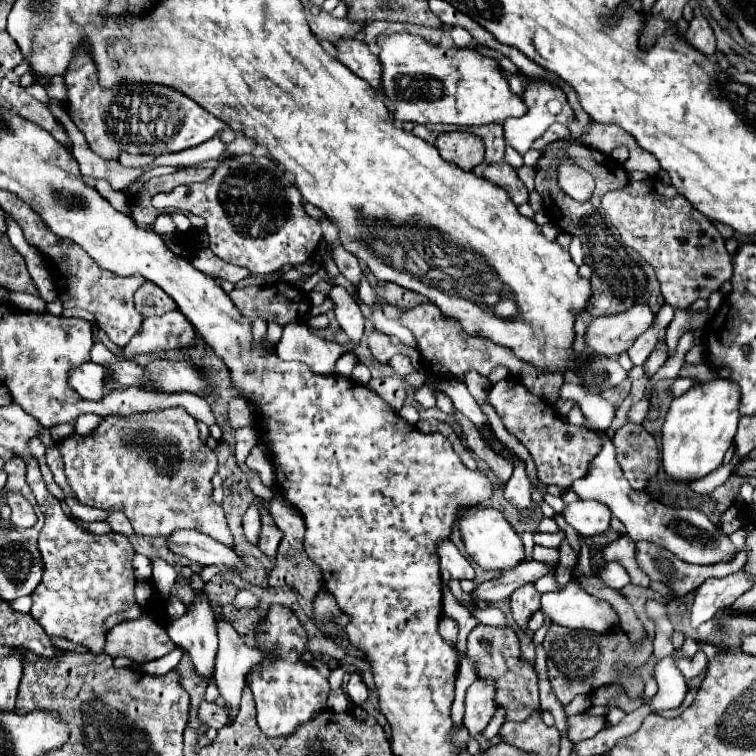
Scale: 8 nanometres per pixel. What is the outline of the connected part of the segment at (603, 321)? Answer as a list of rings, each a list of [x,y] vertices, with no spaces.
[[[637,304],[621,314],[591,318],[585,330],[585,344],[589,350],[607,358],[617,358],[635,338],[653,322],[653,312],[645,304]]]

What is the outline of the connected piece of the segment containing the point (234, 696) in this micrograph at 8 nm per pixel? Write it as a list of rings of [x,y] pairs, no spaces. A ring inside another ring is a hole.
[[[217,618],[217,632],[219,650],[213,682],[219,690],[219,696],[225,700],[225,706],[229,710],[235,710],[245,688],[245,672],[261,660],[261,652],[257,648],[245,646],[233,626],[225,620]]]

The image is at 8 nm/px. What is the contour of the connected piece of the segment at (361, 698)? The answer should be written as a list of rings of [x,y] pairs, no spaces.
[[[353,674],[349,678],[349,682],[347,682],[347,696],[351,698],[351,704],[355,704],[355,706],[361,706],[367,700],[369,690],[367,690],[365,682],[361,680],[361,676],[355,676]]]

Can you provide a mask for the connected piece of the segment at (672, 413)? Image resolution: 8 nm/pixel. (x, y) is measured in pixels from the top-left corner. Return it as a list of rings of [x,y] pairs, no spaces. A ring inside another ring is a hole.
[[[715,378],[687,390],[683,396],[671,402],[663,424],[661,446],[665,474],[681,482],[695,482],[721,466],[723,456],[733,444],[733,436],[737,432],[739,396],[741,392],[733,382],[725,378]]]

